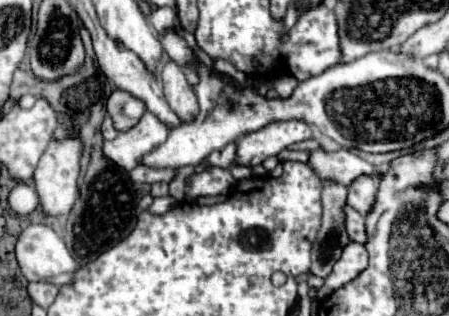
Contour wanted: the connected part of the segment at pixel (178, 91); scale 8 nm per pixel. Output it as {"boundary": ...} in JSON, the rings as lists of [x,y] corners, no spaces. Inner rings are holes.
{"boundary":[[[169,60],[163,66],[161,72],[161,82],[163,82],[163,90],[165,90],[165,98],[171,106],[171,110],[183,120],[189,122],[199,114],[199,104],[197,104],[197,96],[193,92],[193,88],[187,84],[183,68],[177,66],[173,60]]]}

